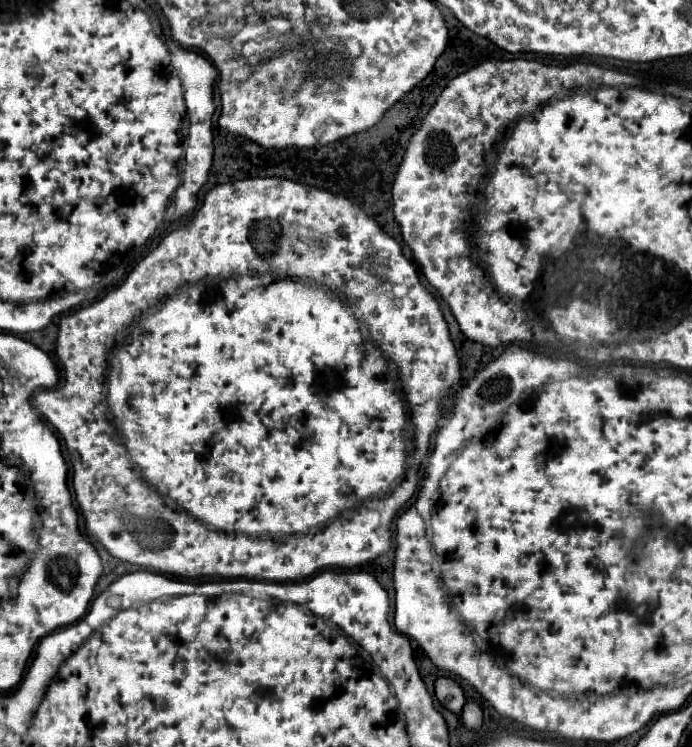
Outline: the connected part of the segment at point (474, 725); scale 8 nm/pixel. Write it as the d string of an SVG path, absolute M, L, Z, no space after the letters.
M466 702L464 710L462 710L462 720L464 720L464 726L468 730L480 730L480 726L482 726L482 710L478 708L476 702Z

